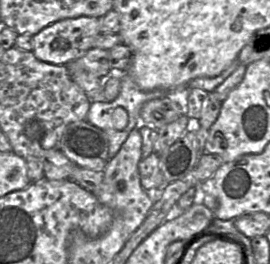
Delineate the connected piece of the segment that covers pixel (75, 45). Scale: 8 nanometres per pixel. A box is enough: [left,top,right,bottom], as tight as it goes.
[33,16,100,65]

